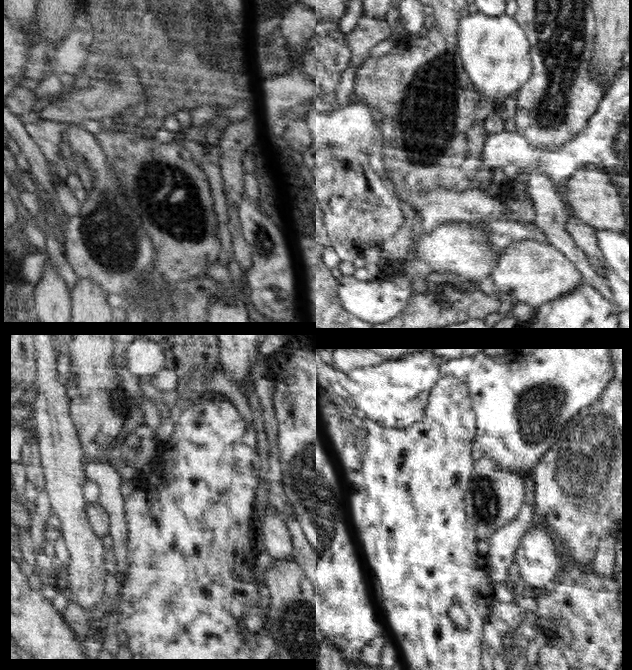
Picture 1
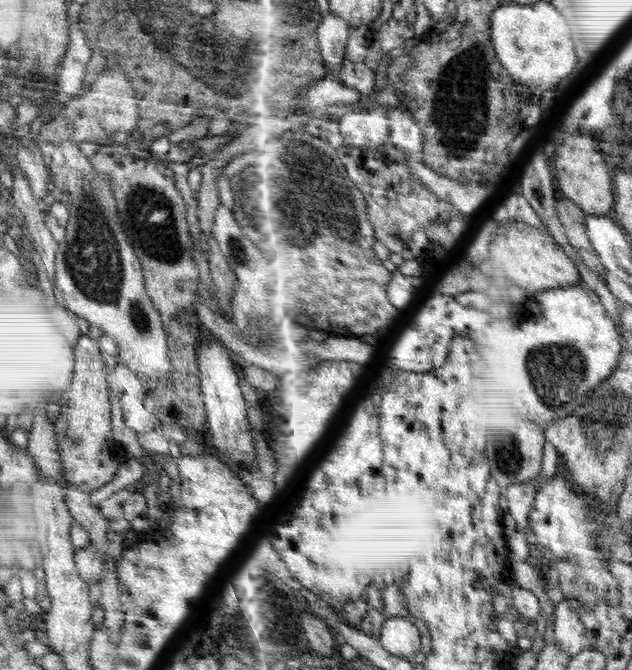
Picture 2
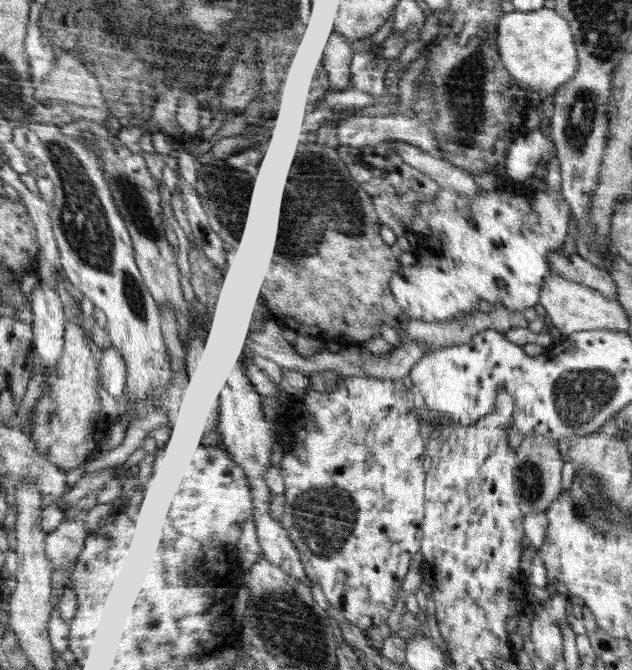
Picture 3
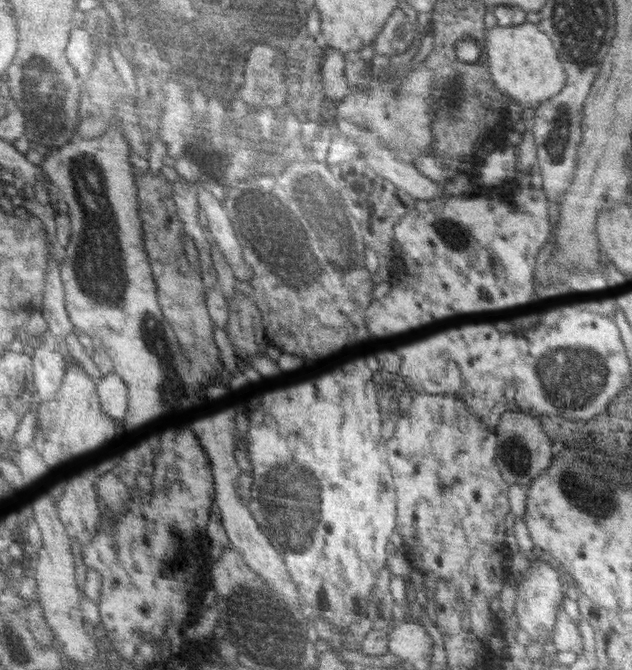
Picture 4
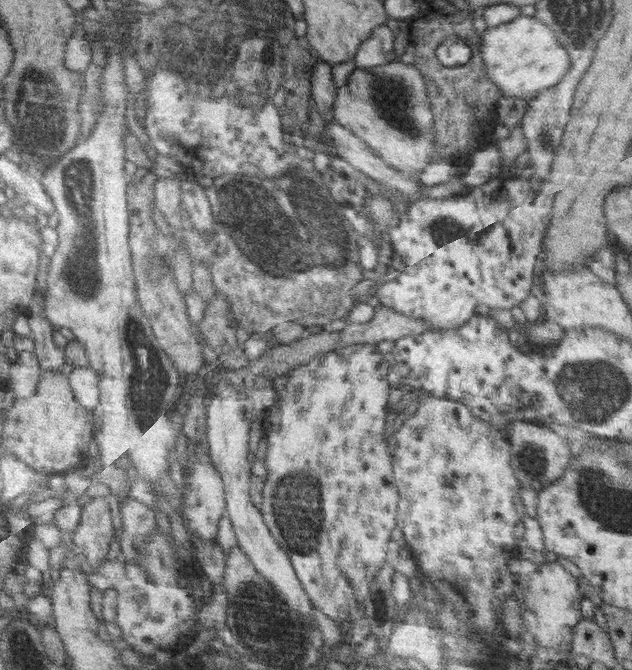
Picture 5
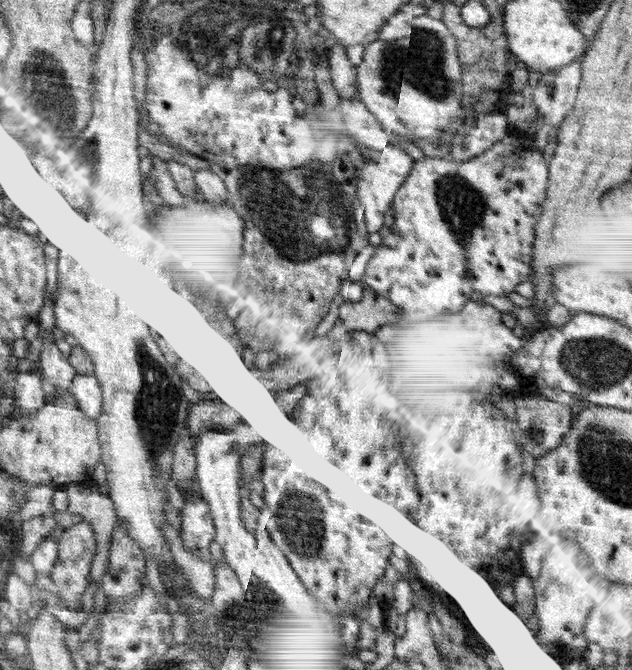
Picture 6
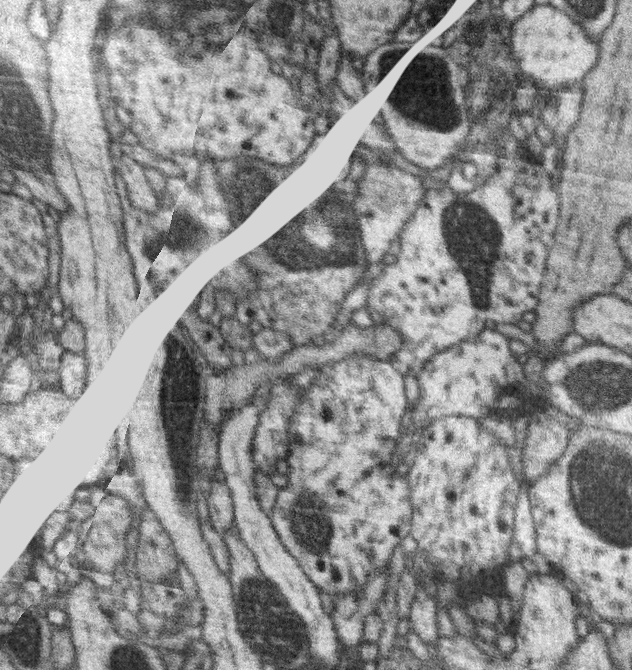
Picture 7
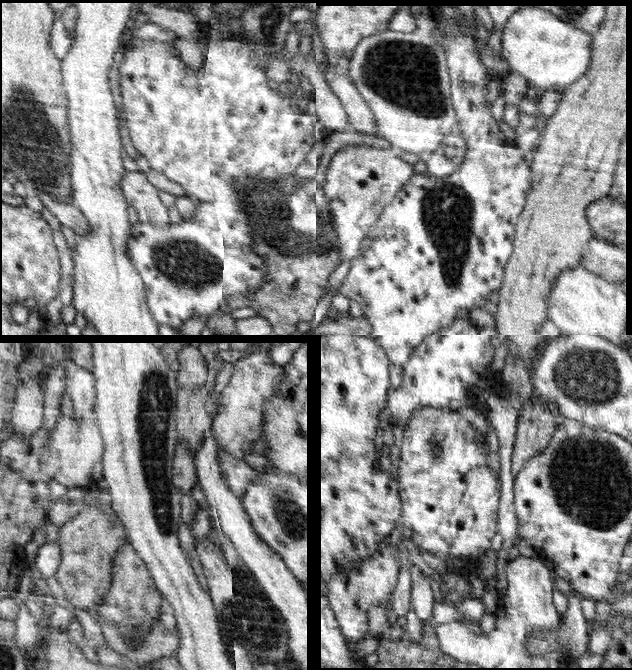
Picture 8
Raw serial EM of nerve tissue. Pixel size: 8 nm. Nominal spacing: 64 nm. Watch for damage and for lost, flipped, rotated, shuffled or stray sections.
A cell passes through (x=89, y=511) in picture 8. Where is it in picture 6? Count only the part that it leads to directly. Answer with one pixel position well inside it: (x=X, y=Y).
(x=72, y=575)

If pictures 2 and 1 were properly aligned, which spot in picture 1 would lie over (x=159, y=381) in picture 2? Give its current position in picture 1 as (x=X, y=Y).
(x=178, y=342)

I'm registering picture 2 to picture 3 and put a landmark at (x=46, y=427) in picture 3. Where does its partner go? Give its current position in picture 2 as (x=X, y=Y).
(x=61, y=447)

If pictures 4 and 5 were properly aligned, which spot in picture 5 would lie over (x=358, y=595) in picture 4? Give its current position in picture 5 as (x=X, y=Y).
(x=360, y=597)

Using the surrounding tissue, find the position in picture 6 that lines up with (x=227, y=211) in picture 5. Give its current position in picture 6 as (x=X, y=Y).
(x=245, y=195)

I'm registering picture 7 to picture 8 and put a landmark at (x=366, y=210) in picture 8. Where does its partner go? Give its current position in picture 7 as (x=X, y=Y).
(x=386, y=226)

